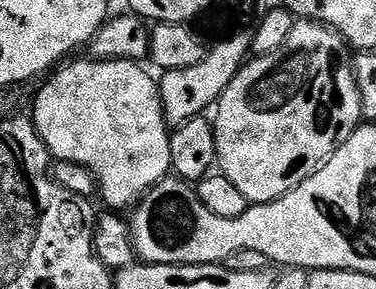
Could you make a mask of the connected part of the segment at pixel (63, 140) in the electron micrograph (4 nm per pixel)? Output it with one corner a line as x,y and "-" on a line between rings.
82,57
78,63
68,63
69,62
66,62
60,69
54,70
52,74
44,80
46,83
42,85
41,92
38,93
37,100
33,103
33,112
31,112
33,126
37,128
39,137
47,145
50,156
52,156
54,160
62,163
83,165
93,174
94,179
97,180
99,196
101,195
102,201
109,206
106,208
112,209
117,213
124,212
124,207
129,209
140,203
141,198
146,195
155,184
161,182
162,179
170,174
173,166
173,162
171,161
171,145
169,144
171,127
170,124
165,122
165,110
161,104
158,80
156,78
152,79
152,77
144,71
144,66
142,66
141,63
132,63
126,59
90,59
88,57

